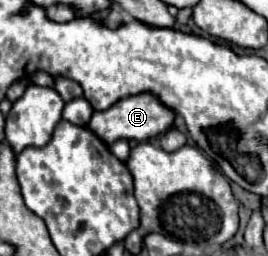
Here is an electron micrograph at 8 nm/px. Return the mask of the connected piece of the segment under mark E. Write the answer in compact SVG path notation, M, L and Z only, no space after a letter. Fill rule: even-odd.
M134 95L134 97L120 99L106 111L94 111L94 115L88 123L88 129L94 131L106 145L112 145L118 139L146 141L146 139L166 131L166 127L170 127L172 121L174 121L174 113L166 111L166 107L162 107L162 103L158 103L158 99L154 99L154 95Z

